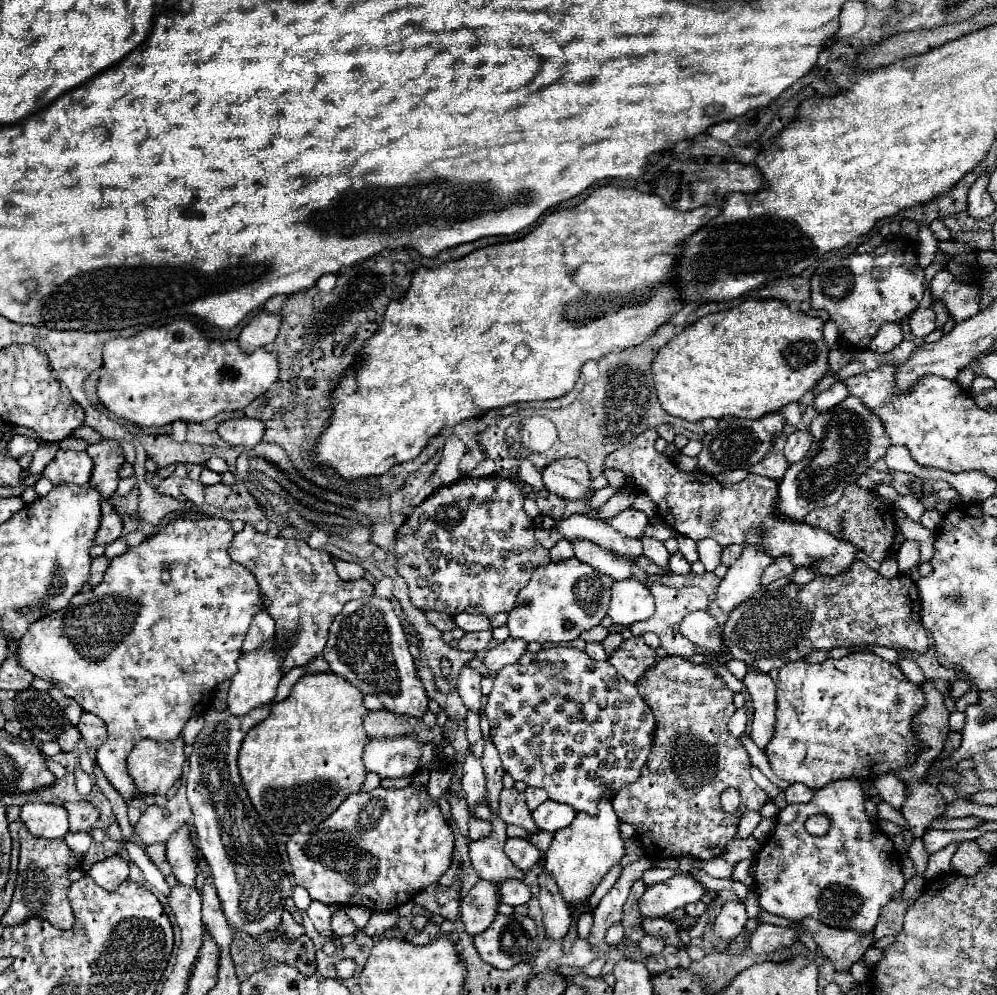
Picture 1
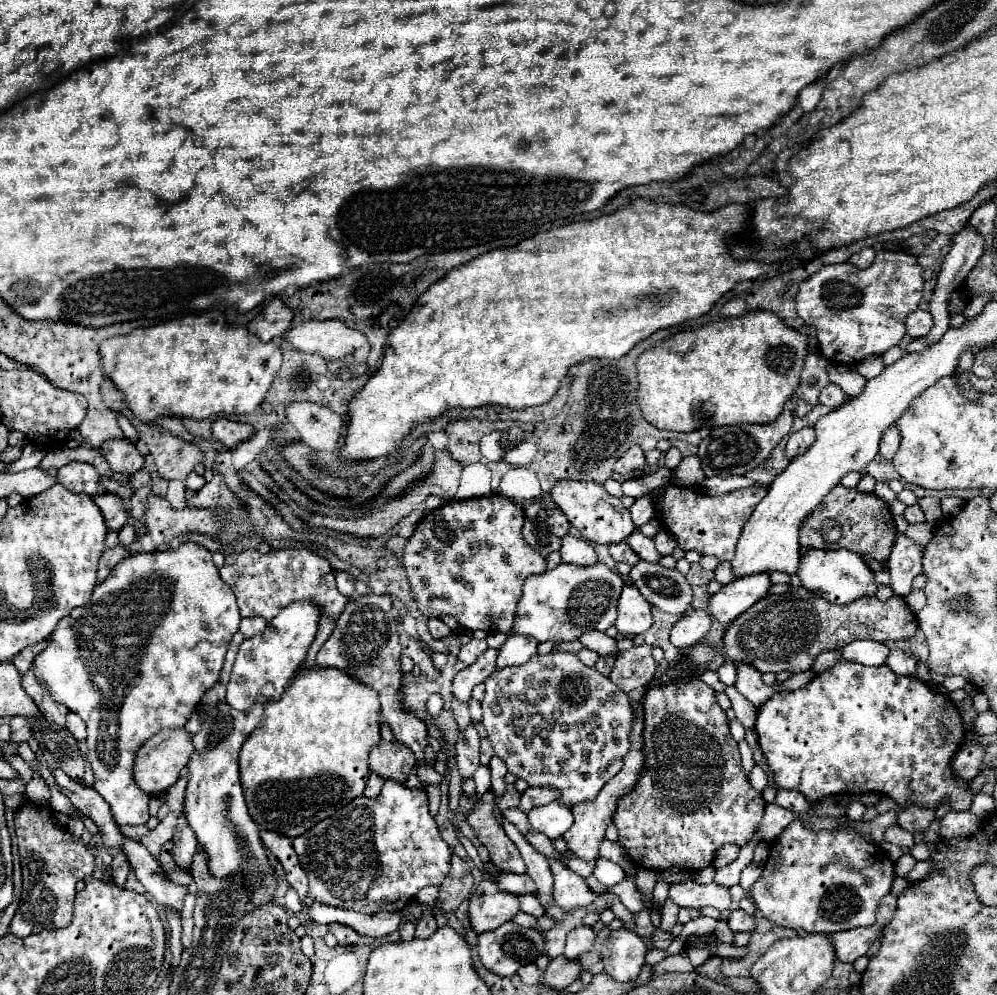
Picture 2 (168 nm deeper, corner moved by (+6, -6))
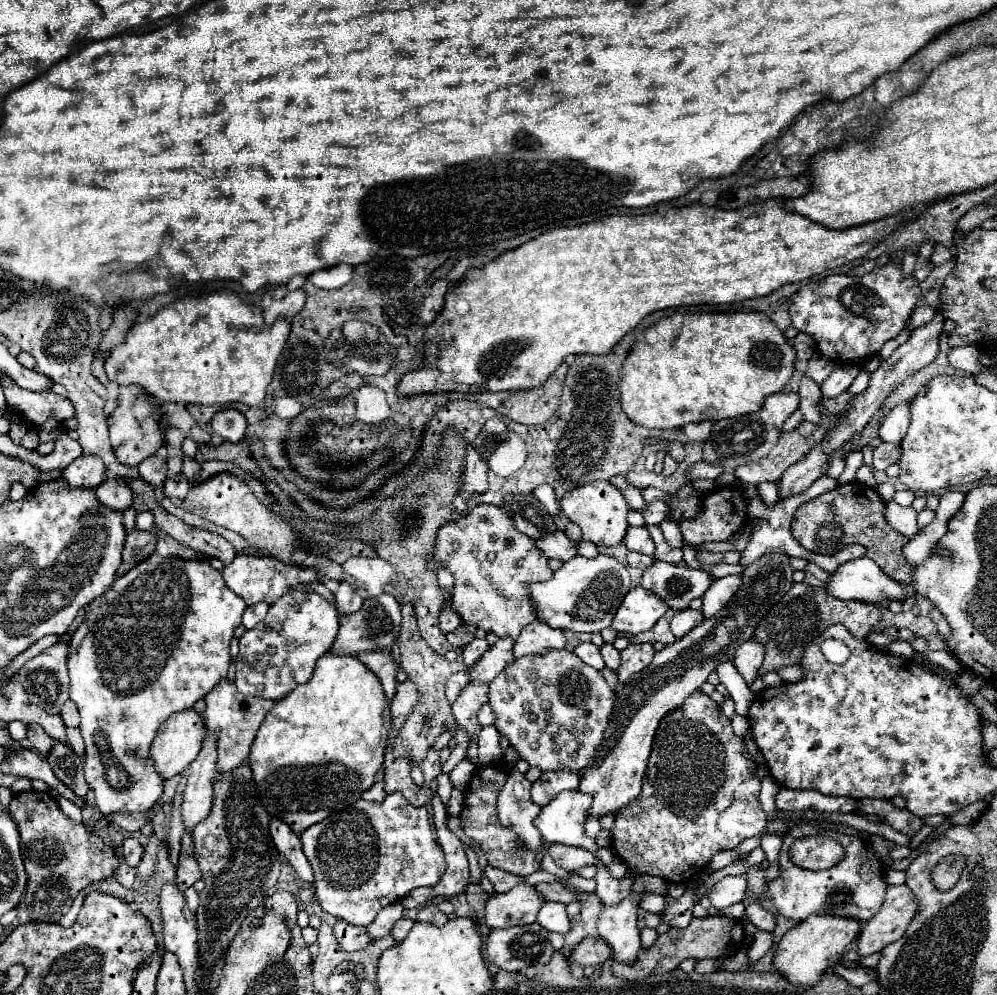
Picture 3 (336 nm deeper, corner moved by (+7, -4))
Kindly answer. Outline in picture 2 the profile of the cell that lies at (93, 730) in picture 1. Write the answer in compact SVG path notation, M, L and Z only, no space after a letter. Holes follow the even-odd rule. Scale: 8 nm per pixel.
M69 712L69 716L67 716L67 730L75 736L75 740L85 740L87 738L85 722L77 714L73 714L73 712Z

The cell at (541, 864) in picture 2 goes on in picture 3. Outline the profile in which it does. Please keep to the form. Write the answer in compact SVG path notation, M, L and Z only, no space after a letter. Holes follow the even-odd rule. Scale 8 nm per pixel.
M510 770L508 780L498 796L498 816L502 826L514 830L530 850L540 850L540 832L534 826L534 818L540 814L540 806L530 796L532 782L526 774Z

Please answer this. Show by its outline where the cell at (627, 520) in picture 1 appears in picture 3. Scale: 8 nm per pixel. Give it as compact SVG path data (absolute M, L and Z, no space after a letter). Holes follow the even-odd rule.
M598 480L598 482L586 484L582 488L576 488L568 494L564 494L564 498L560 500L560 508L570 522L580 526L582 538L594 542L596 546L616 546L622 542L622 538L628 530L626 514L630 508L628 508L622 492L606 480Z

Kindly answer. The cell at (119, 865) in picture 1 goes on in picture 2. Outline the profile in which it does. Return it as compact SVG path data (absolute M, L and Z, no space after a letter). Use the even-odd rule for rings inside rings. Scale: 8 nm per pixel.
M117 852L113 856L113 862L111 862L111 868L113 868L113 884L115 886L123 886L125 880L127 880L127 874L129 874L129 862L125 858L123 852Z

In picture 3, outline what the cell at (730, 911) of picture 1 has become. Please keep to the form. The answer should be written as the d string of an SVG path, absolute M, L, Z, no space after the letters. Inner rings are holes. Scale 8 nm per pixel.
M750 904L746 906L746 916L750 916L750 922L758 928L758 930L768 930L772 932L776 928L776 916L768 910L764 910L758 904Z

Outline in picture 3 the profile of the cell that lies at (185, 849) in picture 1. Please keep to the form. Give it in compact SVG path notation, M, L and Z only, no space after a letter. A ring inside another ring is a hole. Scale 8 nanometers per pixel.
M208 742L202 744L198 758L186 770L186 790L182 802L182 816L188 830L192 830L200 820L210 814L212 808L212 774L216 774L216 746Z

